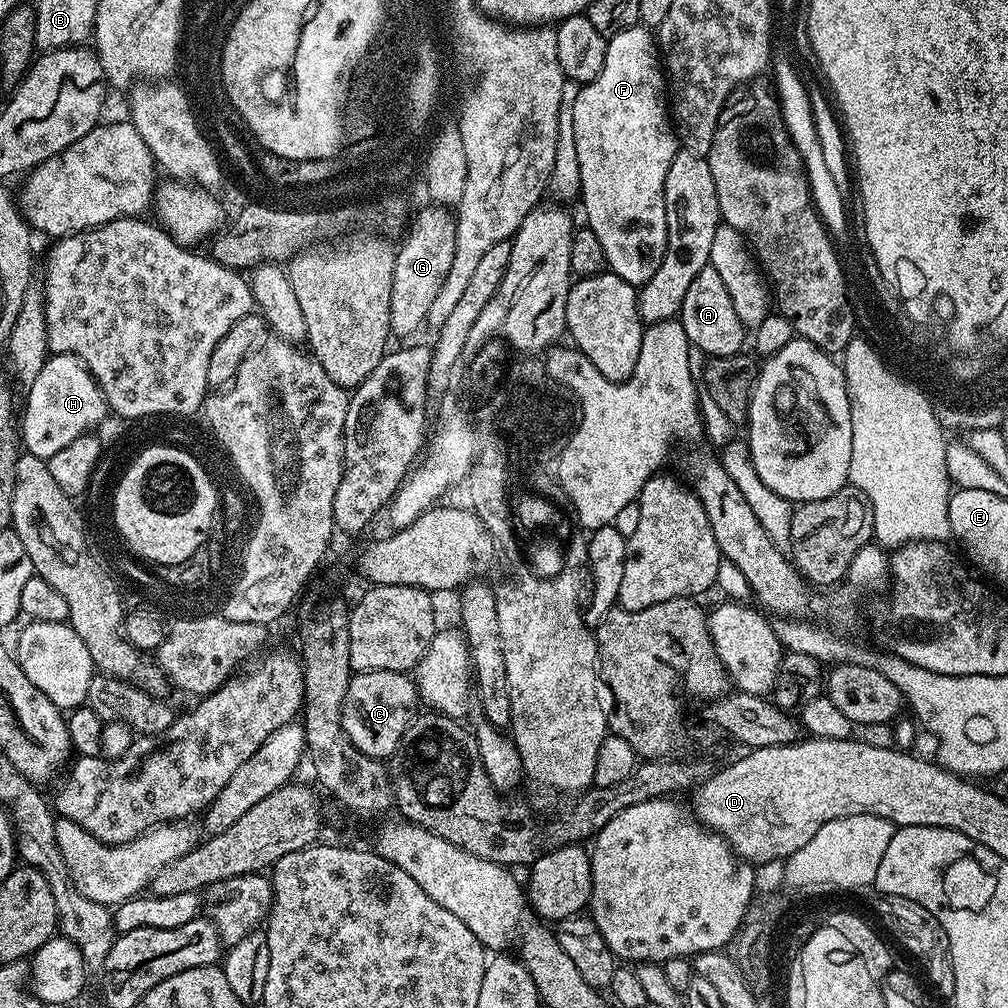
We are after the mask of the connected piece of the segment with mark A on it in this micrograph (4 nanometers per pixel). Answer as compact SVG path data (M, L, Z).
M710 266L694 274L694 282L690 282L690 290L686 290L686 298L682 298L678 319L686 330L689 345L702 350L705 357L735 356L743 349L740 347L744 344L746 327L734 310L730 293L726 290L721 275Z

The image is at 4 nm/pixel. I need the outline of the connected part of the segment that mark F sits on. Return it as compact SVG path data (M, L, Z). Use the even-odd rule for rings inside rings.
M637 26L616 32L608 37L606 62L602 62L602 70L589 84L581 87L578 98L574 102L574 146L578 146L579 199L584 200L584 212L588 215L587 223L600 235L602 250L606 250L608 255L607 267L618 276L630 278L632 283L637 286L647 284L648 279L658 270L666 250L668 227L666 226L666 206L664 205L664 183L666 173L670 171L670 162L674 162L678 151L676 130L670 119L669 105L666 103L666 76L662 71L661 54L653 29Z

